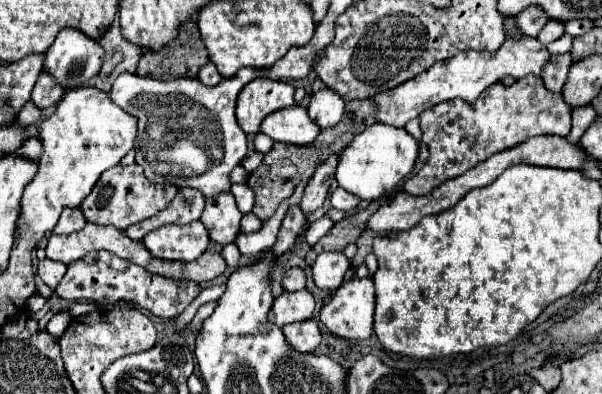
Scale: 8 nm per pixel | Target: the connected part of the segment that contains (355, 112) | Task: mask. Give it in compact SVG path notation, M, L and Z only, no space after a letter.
M357 99L357 101L347 103L347 113L343 121L337 123L335 127L321 129L319 137L311 145L301 147L301 145L289 145L289 143L273 143L273 149L263 155L263 165L259 165L259 169L255 169L251 177L247 179L247 185L255 193L253 213L261 221L267 221L275 213L279 203L293 195L295 187L301 181L309 181L315 169L321 163L325 163L325 159L329 159L333 153L341 153L357 133L363 133L373 123L375 123L375 105L369 99Z

